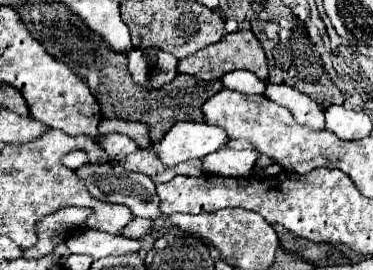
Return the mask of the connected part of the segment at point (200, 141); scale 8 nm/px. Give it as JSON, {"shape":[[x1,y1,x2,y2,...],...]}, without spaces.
{"shape":[[178,122,174,128,164,136,162,142,152,144,152,152,158,154,158,158,165,166,173,167,180,162,186,162,190,158,204,158,210,152,218,152,228,144,228,134,212,124,200,124,200,122]]}

